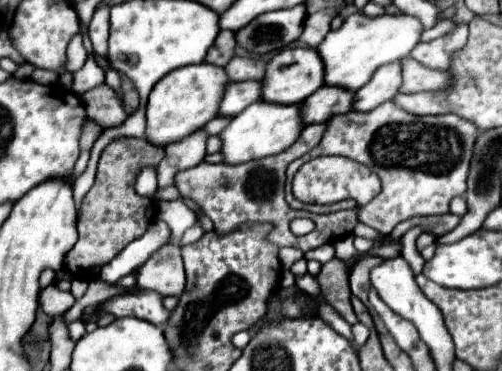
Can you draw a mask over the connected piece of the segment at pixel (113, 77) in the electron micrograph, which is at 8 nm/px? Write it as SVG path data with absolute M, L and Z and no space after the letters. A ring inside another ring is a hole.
M109 68L105 71L105 83L111 87L123 102L123 91L121 88L121 78L119 72L113 68Z

